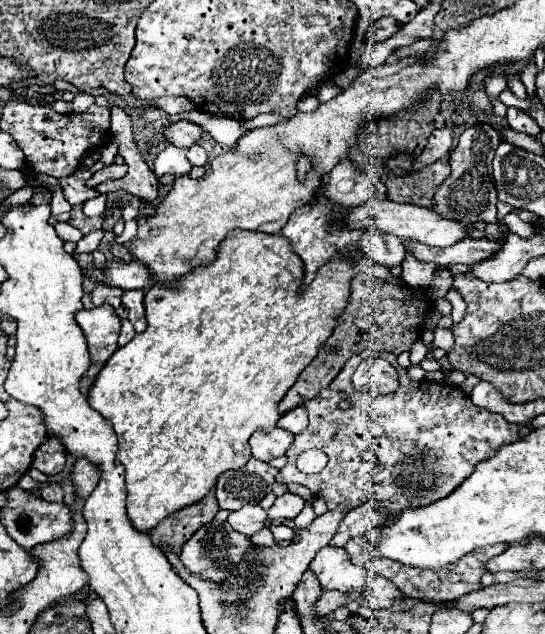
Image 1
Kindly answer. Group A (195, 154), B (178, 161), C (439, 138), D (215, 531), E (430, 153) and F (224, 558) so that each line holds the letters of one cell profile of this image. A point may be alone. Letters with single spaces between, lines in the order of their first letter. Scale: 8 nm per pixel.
A
B
C E
D F

